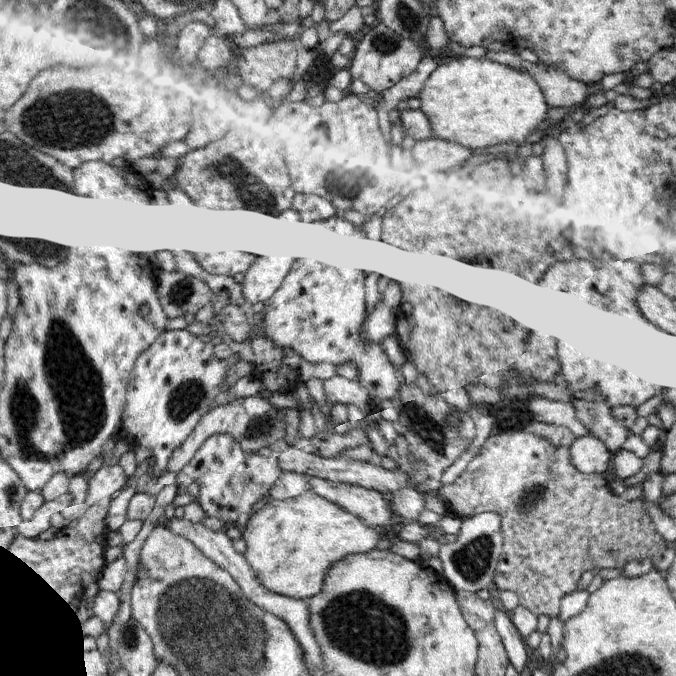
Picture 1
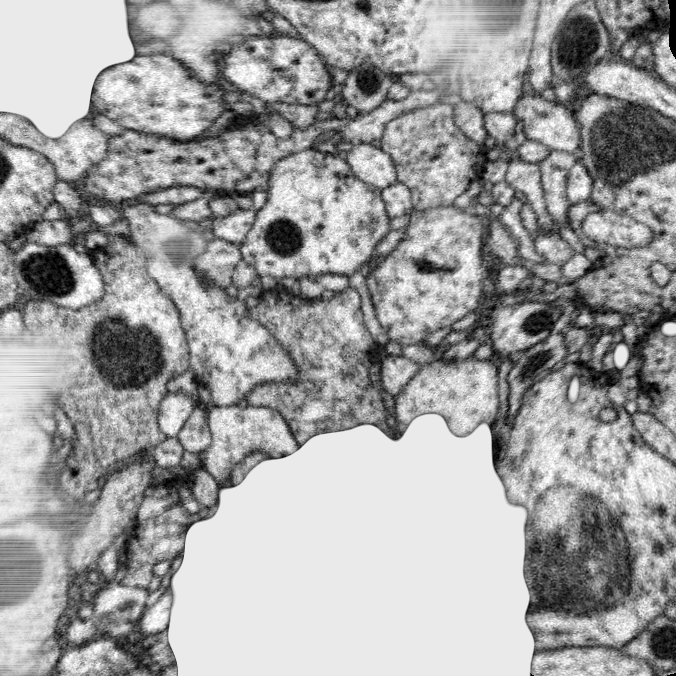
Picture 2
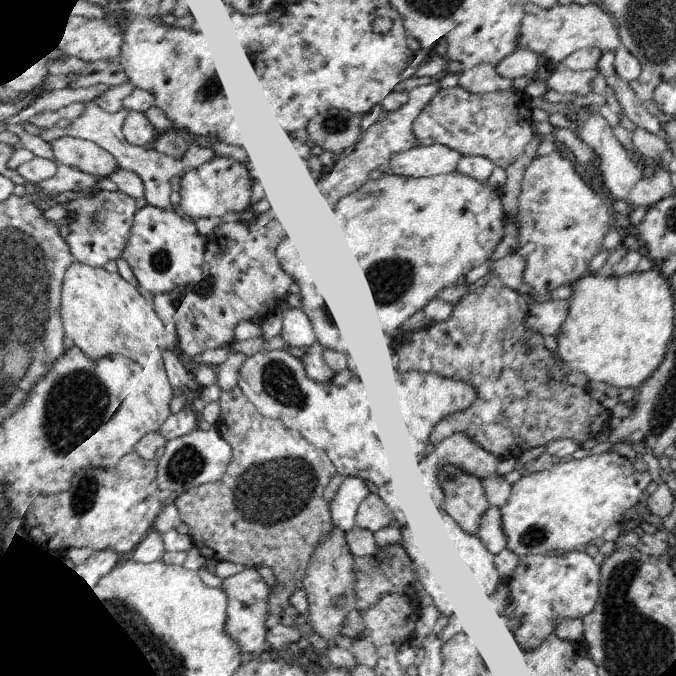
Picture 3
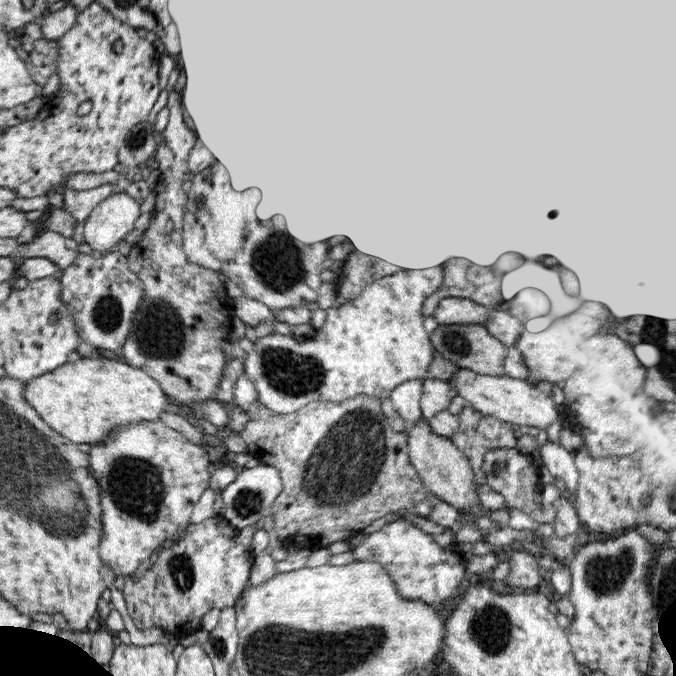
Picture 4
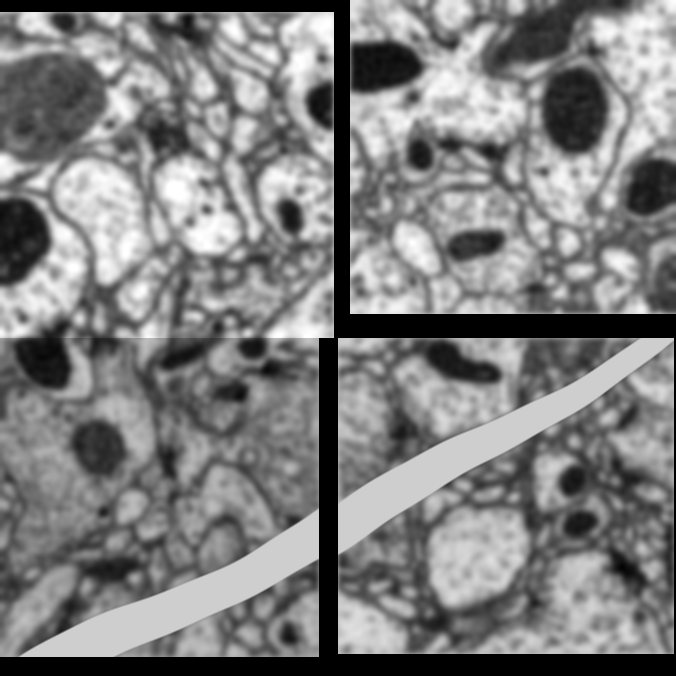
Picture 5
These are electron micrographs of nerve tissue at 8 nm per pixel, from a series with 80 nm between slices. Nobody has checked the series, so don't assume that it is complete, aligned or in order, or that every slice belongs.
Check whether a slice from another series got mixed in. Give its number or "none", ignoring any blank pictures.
none

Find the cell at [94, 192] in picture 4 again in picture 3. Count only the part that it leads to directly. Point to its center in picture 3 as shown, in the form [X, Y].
[97, 125]

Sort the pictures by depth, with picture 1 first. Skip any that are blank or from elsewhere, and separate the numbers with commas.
1, 5, 2, 3, 4

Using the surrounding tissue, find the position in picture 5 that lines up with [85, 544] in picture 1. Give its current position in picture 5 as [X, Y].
[186, 16]

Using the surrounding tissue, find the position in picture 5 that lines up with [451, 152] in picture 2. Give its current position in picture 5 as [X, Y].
[501, 246]

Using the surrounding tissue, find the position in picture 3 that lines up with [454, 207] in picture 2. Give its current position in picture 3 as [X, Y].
[539, 146]

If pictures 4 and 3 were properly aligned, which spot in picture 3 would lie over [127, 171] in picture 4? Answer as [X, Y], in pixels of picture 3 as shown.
[300, 141]

